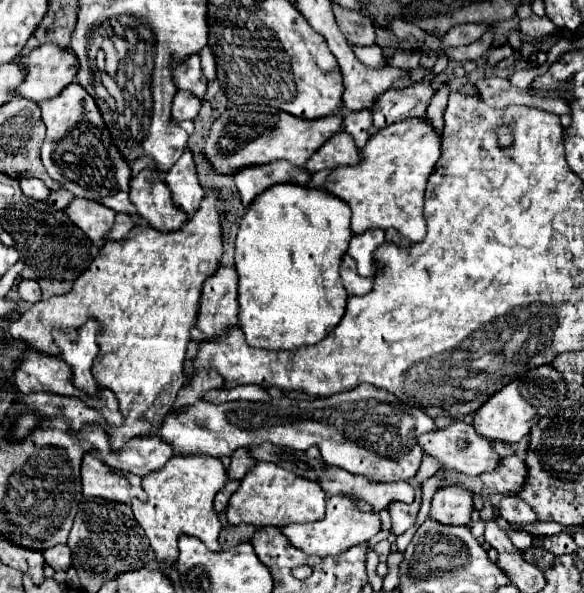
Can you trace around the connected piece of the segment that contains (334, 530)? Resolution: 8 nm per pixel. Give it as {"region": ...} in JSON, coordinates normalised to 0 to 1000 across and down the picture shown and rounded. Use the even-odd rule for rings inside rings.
{"region":[[[599,835],[565,838],[562,852],[558,852],[558,872],[551,879],[507,882],[507,885],[483,889],[483,899],[486,899],[486,906],[493,906],[497,919],[503,919],[507,926],[514,926],[527,936],[545,936],[545,939],[582,936],[613,916],[627,916],[647,895],[651,895],[651,872],[640,862],[620,865]]]}

